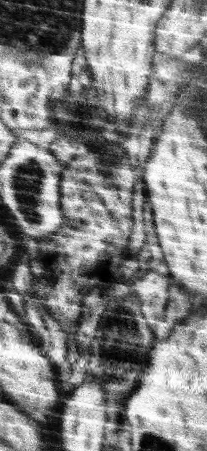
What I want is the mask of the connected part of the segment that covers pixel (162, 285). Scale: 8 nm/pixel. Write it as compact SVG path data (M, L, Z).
M147 268L147 277L137 283L137 293L143 299L143 311L157 335L163 339L171 333L171 325L167 323L167 307L169 307L169 287L173 283L171 275L161 275L157 269Z

